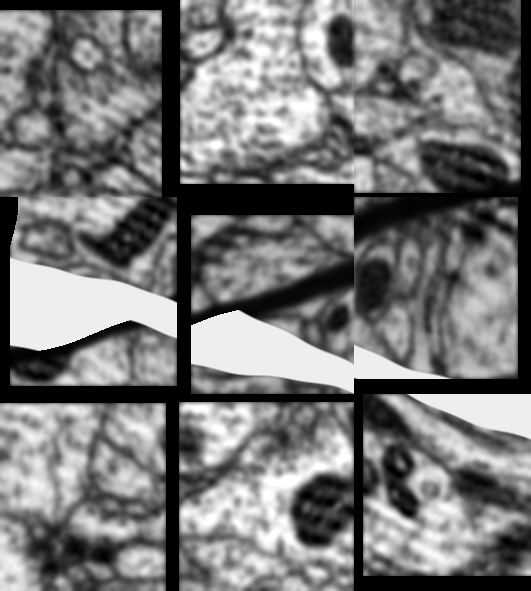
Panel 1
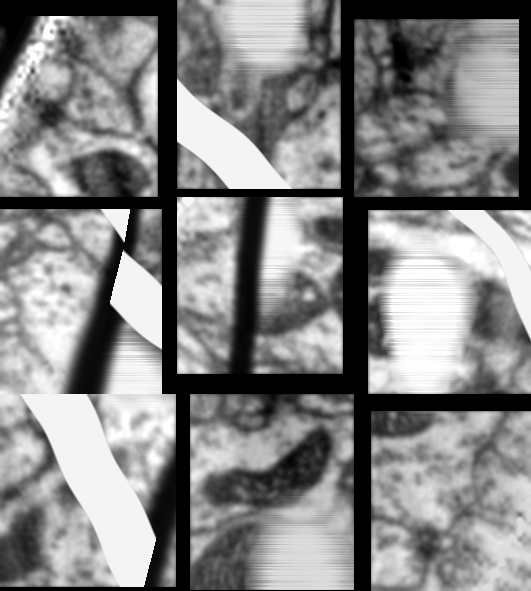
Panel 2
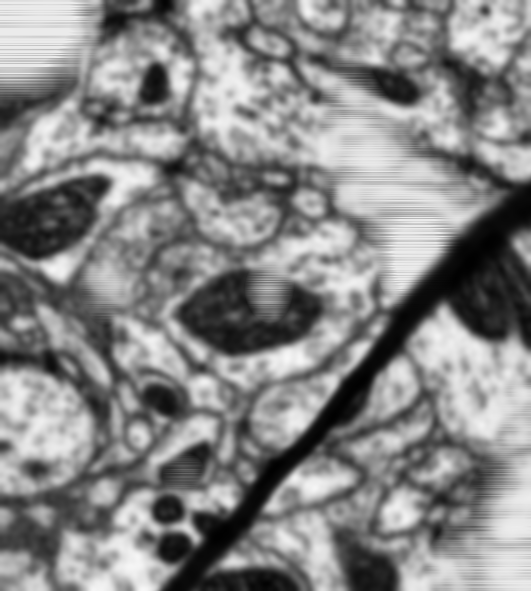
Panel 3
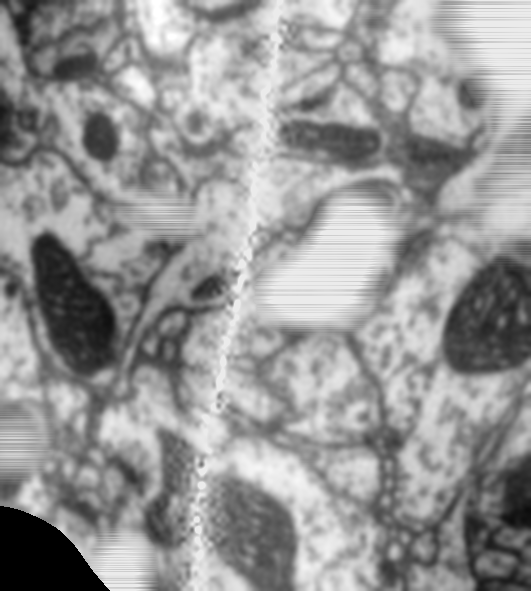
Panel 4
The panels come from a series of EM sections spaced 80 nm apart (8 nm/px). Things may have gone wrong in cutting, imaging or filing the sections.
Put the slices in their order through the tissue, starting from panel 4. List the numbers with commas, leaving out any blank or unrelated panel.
4, 2, 1, 3

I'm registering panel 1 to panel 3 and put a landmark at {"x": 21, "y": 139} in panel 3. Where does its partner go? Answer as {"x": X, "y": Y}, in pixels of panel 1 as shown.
{"x": 483, "y": 89}

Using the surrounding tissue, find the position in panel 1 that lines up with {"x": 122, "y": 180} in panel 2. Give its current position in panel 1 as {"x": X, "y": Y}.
{"x": 479, "y": 176}

